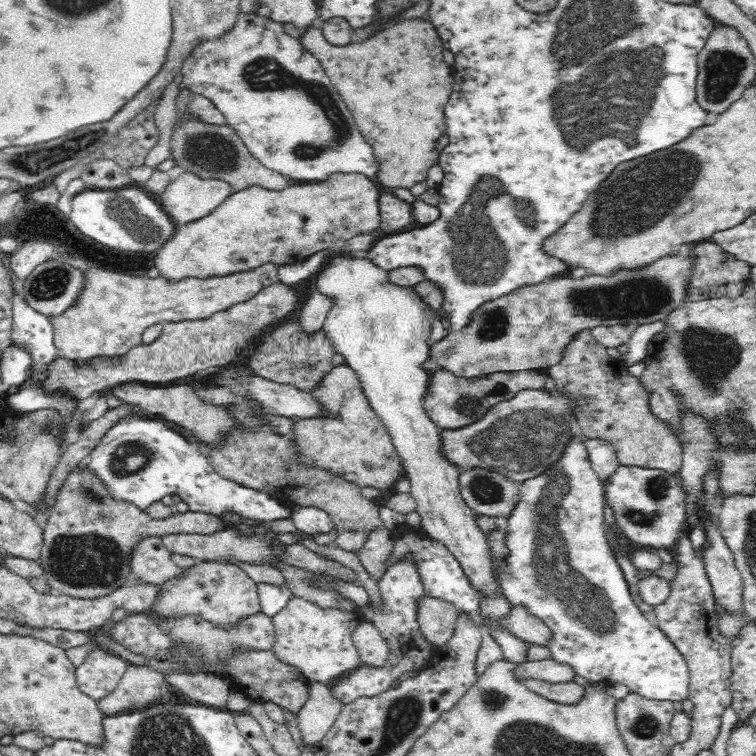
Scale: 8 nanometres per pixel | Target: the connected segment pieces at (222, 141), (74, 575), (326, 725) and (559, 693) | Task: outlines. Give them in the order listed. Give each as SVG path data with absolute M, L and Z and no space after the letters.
M186 122L171 136L171 155L180 168L196 171L198 175L224 177L232 183L234 192L260 186L267 189L283 189L288 184L284 176L266 168L242 142L233 128L226 125L208 125L199 122Z
M76 468L62 486L58 500L43 526L43 543L38 563L42 580L57 593L76 599L92 599L126 586L130 580L128 559L131 546L142 535L209 533L222 527L220 519L200 511L175 512L168 518L152 520L128 503L109 500L99 480L81 476Z
M312 679L306 680L305 684L307 691L304 702L295 713L303 750L314 748L322 740L344 706L330 696L328 685Z
M530 676L517 678L517 681L526 690L539 694L548 700L573 703L581 695L581 686L573 681L550 682L542 678Z

